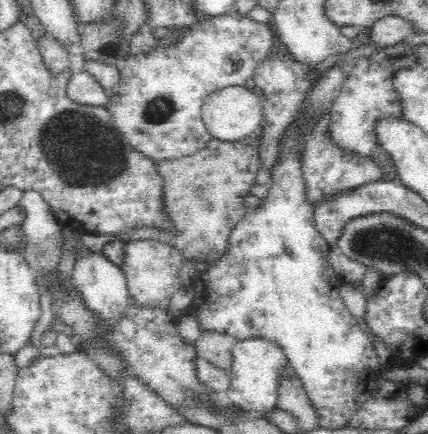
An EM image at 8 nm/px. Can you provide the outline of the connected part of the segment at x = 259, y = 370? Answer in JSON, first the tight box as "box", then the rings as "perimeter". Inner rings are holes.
{"box":[227,338,287,414],"perimeter":[[[248,338],[234,344],[230,364],[230,382],[227,388],[228,398],[238,408],[255,414],[272,410],[277,406],[276,378],[282,364],[287,364],[286,357],[274,344],[262,338]]]}

